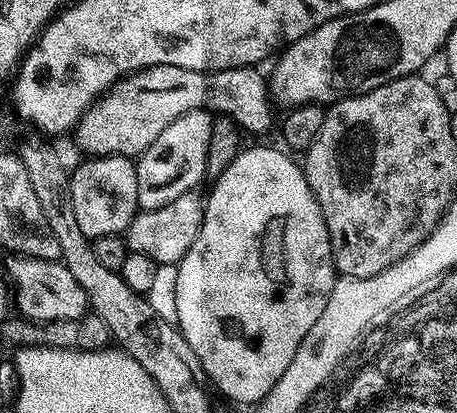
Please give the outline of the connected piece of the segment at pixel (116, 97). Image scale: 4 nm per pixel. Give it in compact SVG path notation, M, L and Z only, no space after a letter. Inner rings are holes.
M158 65L132 73L112 86L79 121L79 145L87 155L138 158L149 143L153 143L153 139L173 123L173 119L181 119L185 111L204 108L210 93L210 108L220 109L223 112L220 114L234 121L244 134L267 133L275 117L271 110L273 97L269 92L268 78L264 74L262 77L259 71L255 67L237 67L208 76L185 67Z

